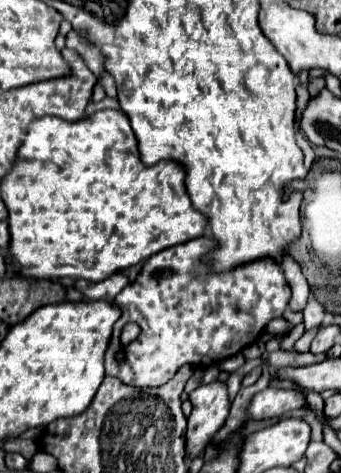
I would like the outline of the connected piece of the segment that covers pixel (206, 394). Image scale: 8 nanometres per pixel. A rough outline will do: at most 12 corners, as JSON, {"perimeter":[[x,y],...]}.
{"perimeter":[[222,381],[190,393],[186,447],[196,457],[228,417]]}

